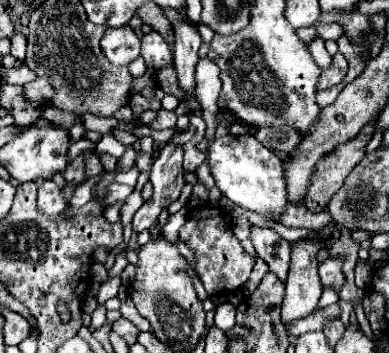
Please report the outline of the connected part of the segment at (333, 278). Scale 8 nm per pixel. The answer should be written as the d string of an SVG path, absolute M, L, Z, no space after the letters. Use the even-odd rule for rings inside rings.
M328 257L326 261L320 263L320 281L322 287L330 287L334 291L340 291L346 283L346 275L342 271L344 267L344 257Z

